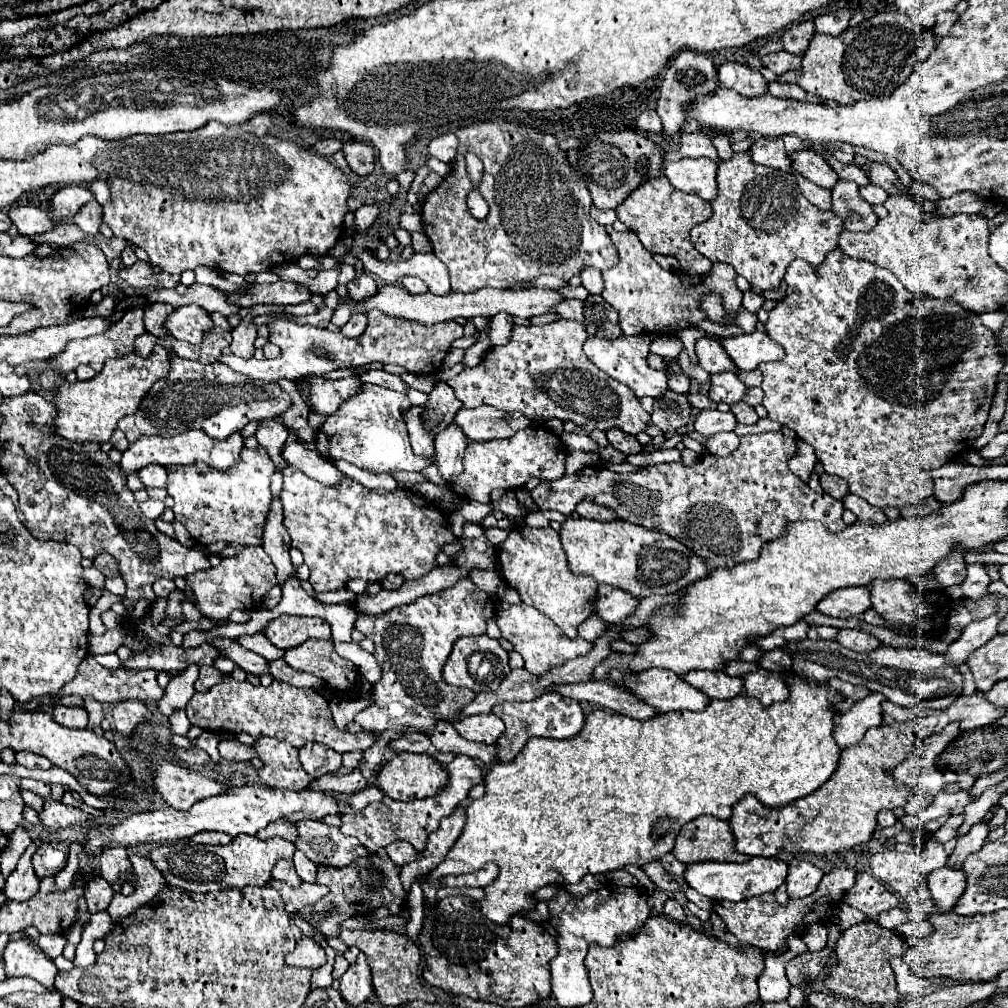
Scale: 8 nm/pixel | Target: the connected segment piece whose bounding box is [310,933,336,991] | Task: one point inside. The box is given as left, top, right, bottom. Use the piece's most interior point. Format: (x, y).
(321, 979)

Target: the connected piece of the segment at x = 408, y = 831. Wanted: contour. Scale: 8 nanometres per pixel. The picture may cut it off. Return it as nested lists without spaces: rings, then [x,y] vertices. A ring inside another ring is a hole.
[[[458,755],[452,763],[448,763],[446,773],[448,773],[448,783],[434,797],[416,799],[410,803],[392,801],[390,797],[384,797],[380,803],[370,803],[362,811],[342,815],[342,827],[340,827],[342,833],[356,837],[372,853],[382,853],[382,847],[386,847],[394,841],[408,841],[416,851],[422,853],[426,849],[428,835],[438,829],[440,819],[450,815],[454,811],[454,807],[462,799],[468,797],[470,789],[482,781],[482,769],[474,763],[474,759],[470,759],[466,755]]]

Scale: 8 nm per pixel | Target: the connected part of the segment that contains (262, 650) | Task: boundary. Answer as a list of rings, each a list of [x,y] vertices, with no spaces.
[[[262,633],[242,635],[242,637],[238,637],[236,641],[238,641],[242,647],[246,647],[248,651],[254,651],[254,653],[266,657],[268,661],[272,661],[272,659],[282,659],[282,657],[284,657],[284,653],[282,653],[280,649],[274,649],[274,645],[270,645]]]

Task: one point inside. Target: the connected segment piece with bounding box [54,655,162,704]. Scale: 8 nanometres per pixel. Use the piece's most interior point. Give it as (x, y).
(110, 686)

